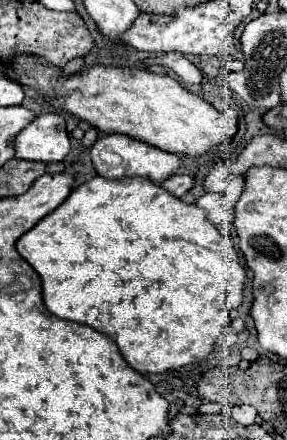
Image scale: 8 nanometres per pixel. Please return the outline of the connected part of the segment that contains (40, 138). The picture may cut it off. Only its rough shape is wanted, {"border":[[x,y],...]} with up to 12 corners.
{"border":[[62,114],[18,134],[16,156],[58,162],[72,144]]}

